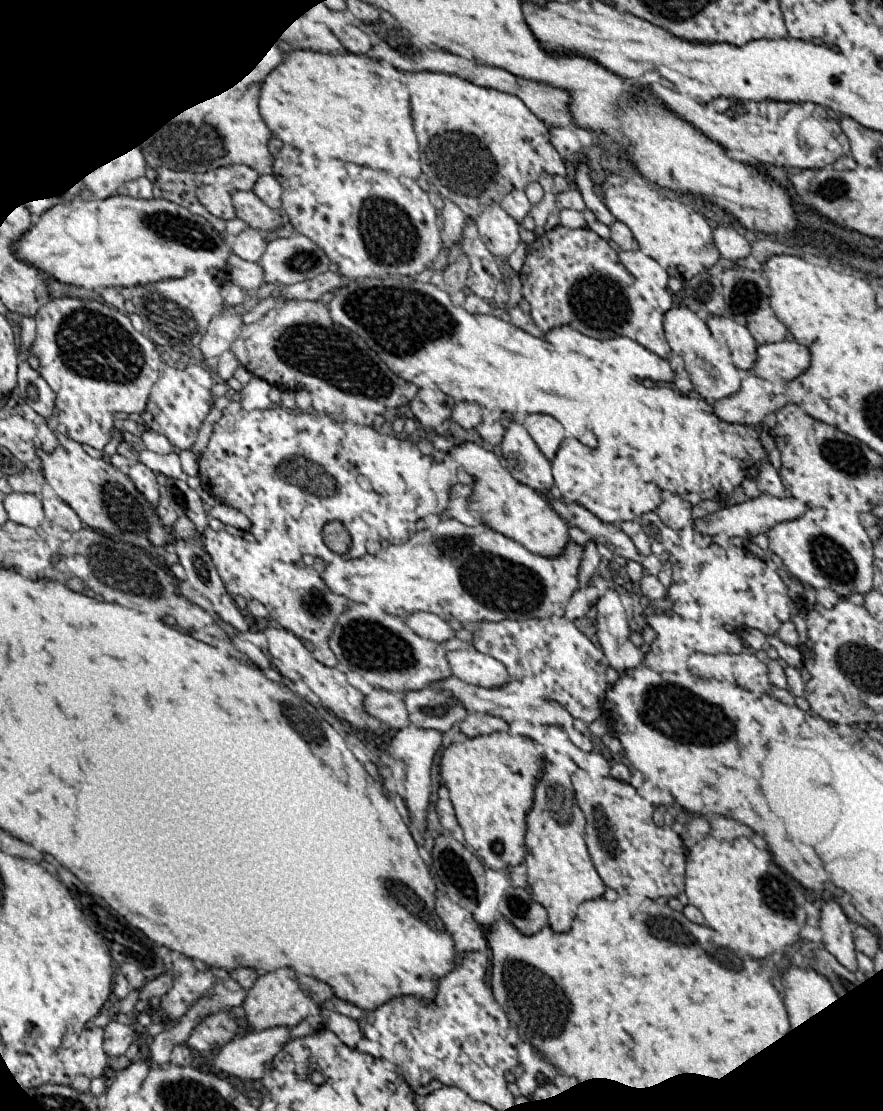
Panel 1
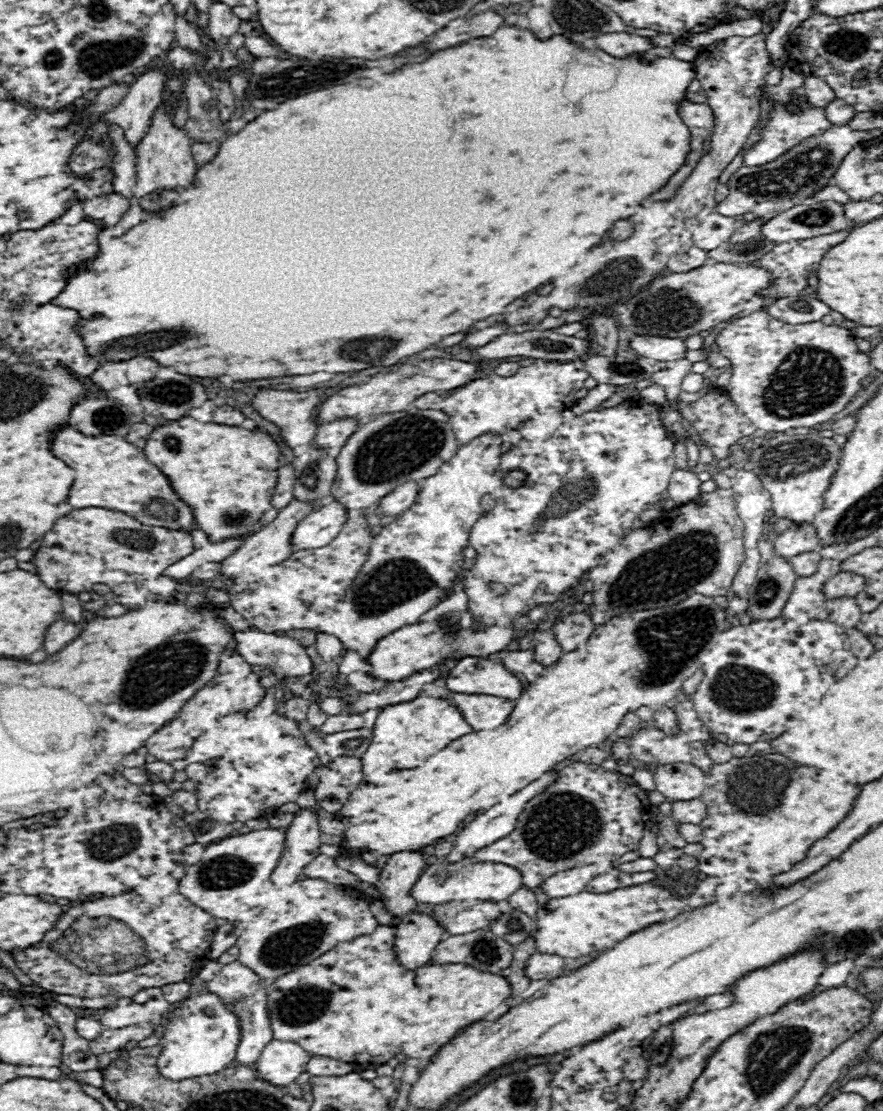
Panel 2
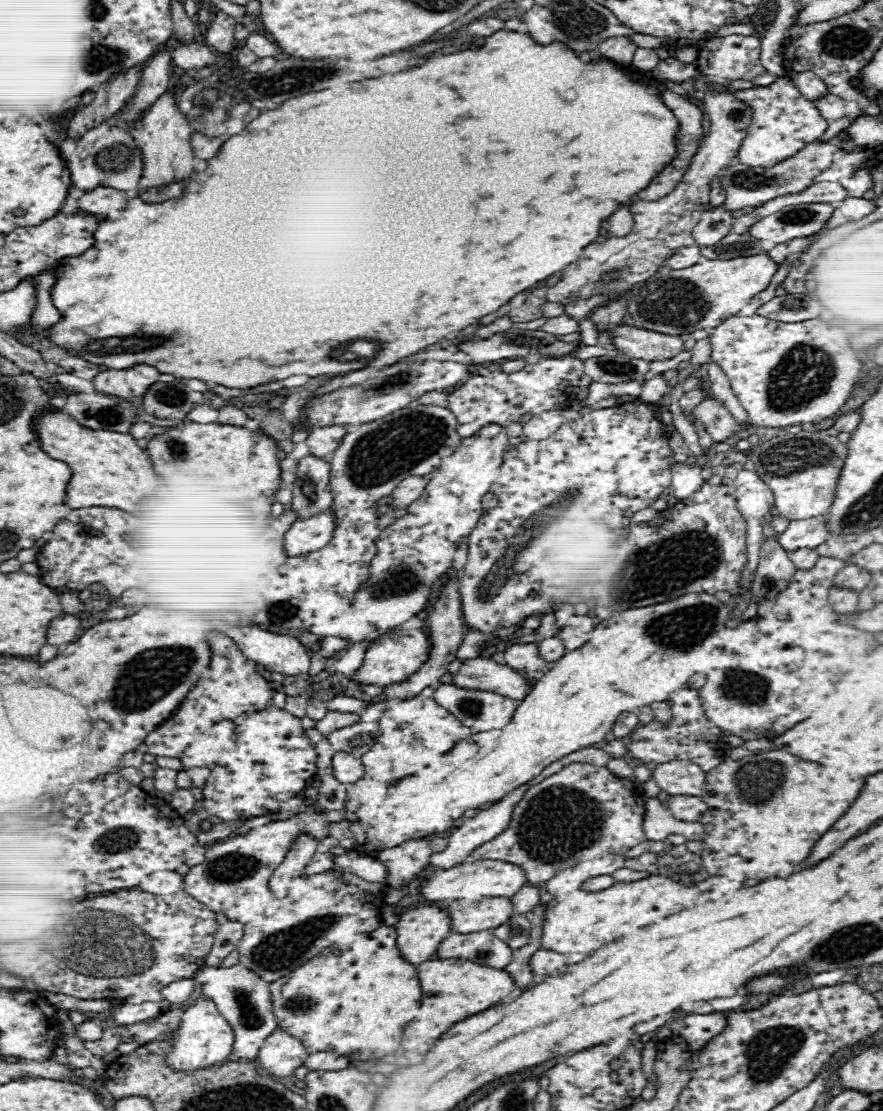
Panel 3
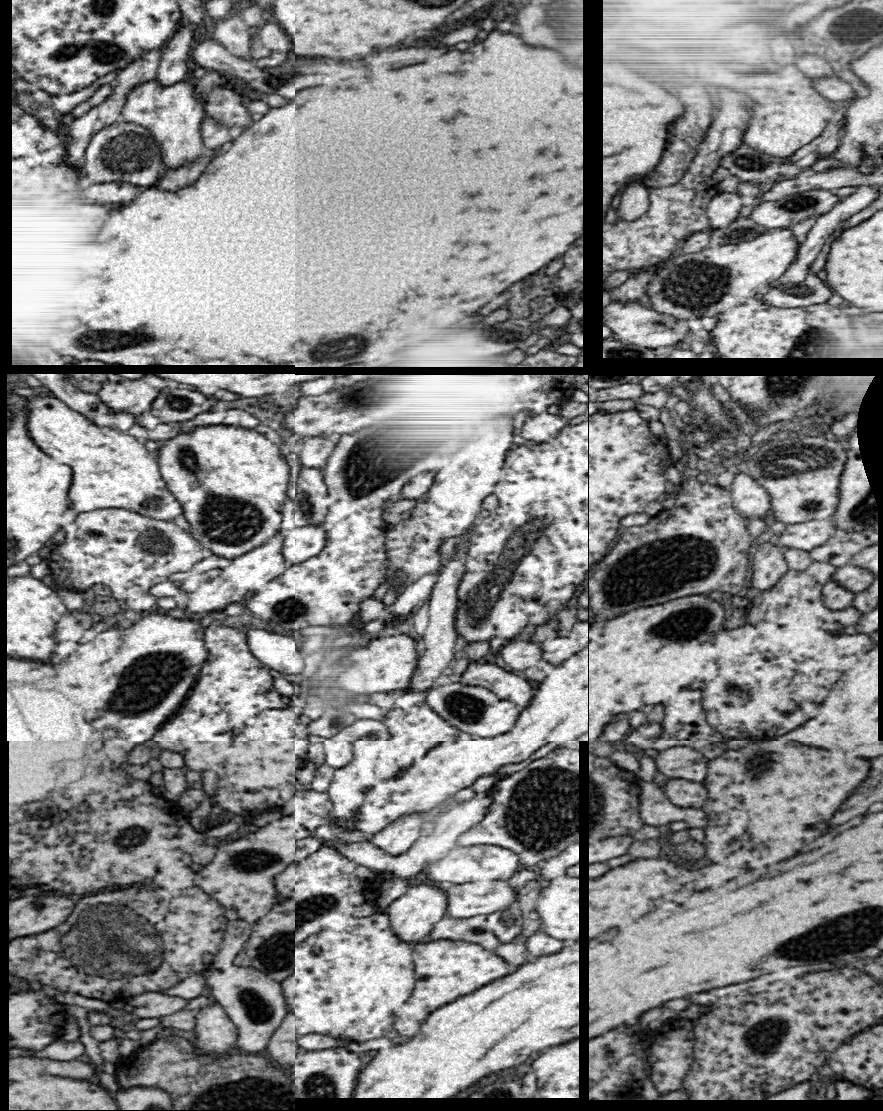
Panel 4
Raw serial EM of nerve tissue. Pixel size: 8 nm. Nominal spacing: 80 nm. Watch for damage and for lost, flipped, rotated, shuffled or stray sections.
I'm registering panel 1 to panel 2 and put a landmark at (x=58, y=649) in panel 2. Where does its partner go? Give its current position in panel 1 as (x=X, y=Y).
(x=733, y=821)

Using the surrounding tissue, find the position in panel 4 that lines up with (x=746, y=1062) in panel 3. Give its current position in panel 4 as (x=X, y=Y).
(x=746, y=1050)

